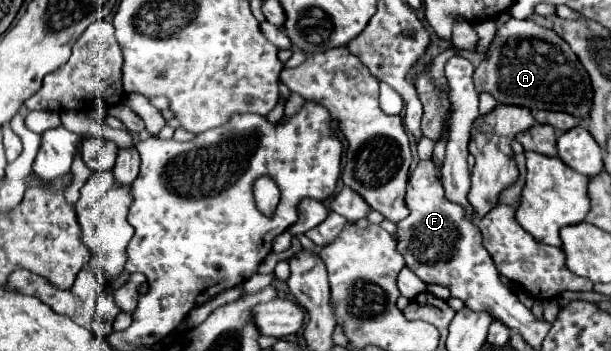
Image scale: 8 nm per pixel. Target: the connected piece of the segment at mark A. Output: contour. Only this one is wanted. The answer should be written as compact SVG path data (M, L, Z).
M510 18L498 28L490 50L474 72L474 84L478 92L488 92L498 104L522 106L536 110L560 110L588 120L592 106L590 78L574 56L570 46L550 28L542 28L532 20Z

